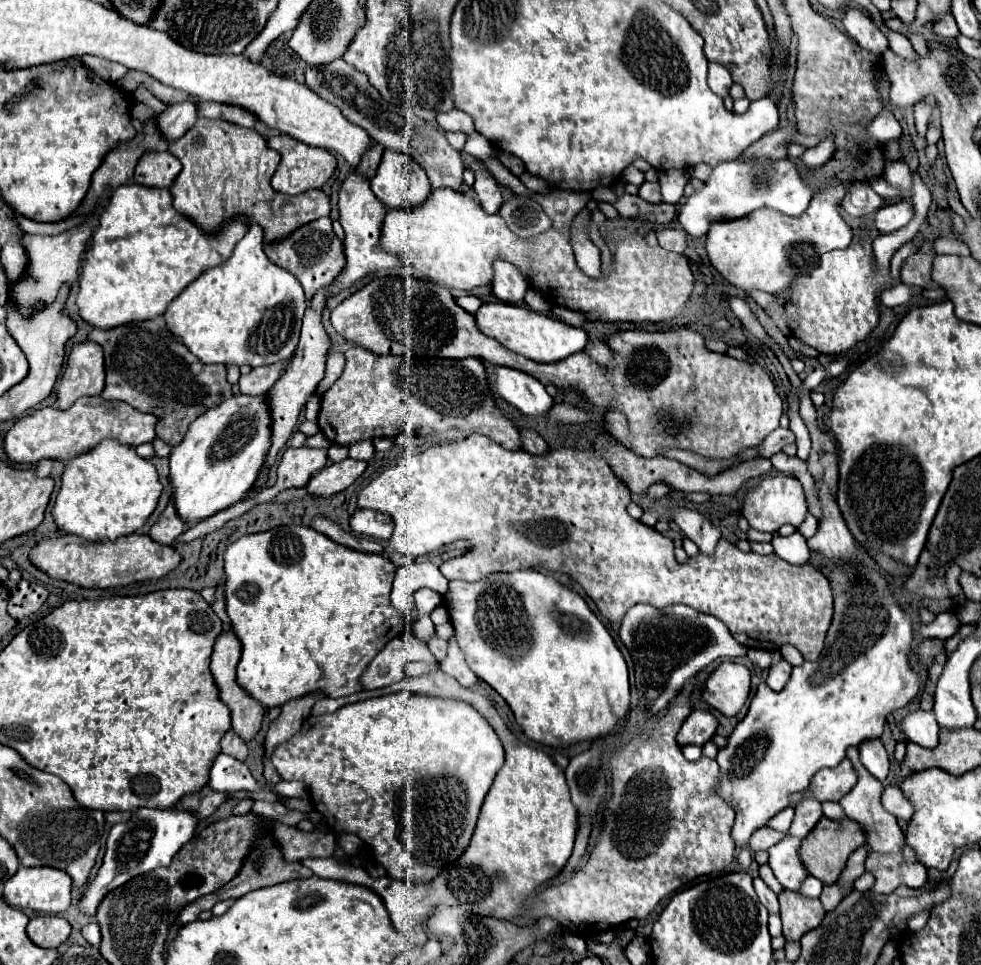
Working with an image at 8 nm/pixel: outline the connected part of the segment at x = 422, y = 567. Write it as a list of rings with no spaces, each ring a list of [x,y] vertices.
[[[415,562],[409,566],[399,568],[391,602],[401,612],[401,618],[406,627],[412,627],[415,622],[415,590],[430,588],[440,595],[444,595],[449,589],[449,581],[439,572],[439,568],[433,562]]]

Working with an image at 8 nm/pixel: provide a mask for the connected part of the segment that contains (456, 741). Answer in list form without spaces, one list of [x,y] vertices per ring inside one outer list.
[[[395,692],[389,696],[379,696],[379,698],[347,704],[333,714],[309,716],[297,734],[293,734],[287,742],[279,744],[273,750],[271,762],[283,780],[299,780],[309,788],[315,810],[323,816],[325,824],[333,832],[357,834],[373,850],[375,858],[385,866],[387,876],[397,878],[397,880],[415,878],[407,882],[429,882],[435,874],[439,874],[439,870],[447,862],[449,864],[455,862],[465,852],[465,850],[457,850],[457,834],[473,834],[483,798],[487,796],[495,774],[503,766],[503,746],[495,730],[489,726],[489,722],[485,722],[485,718],[471,704],[463,700],[455,700],[455,698],[435,698],[435,696],[423,696],[423,694],[413,694],[413,692]]]

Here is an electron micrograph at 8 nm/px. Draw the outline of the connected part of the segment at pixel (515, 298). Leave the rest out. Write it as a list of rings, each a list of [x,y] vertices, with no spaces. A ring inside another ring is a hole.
[[[499,260],[495,264],[495,280],[493,280],[493,292],[499,300],[507,304],[521,304],[525,294],[529,290],[529,284],[521,276],[521,272],[509,264]]]

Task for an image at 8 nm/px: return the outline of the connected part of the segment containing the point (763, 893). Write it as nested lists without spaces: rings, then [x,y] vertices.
[[[755,878],[755,892],[761,900],[761,904],[767,906],[769,912],[779,912],[779,902],[777,902],[777,894],[761,880],[761,878]]]

